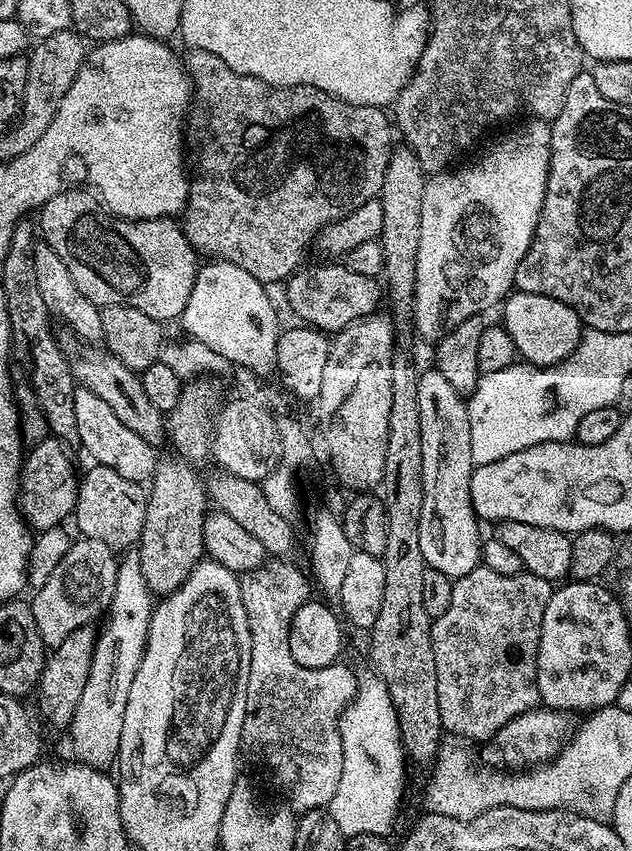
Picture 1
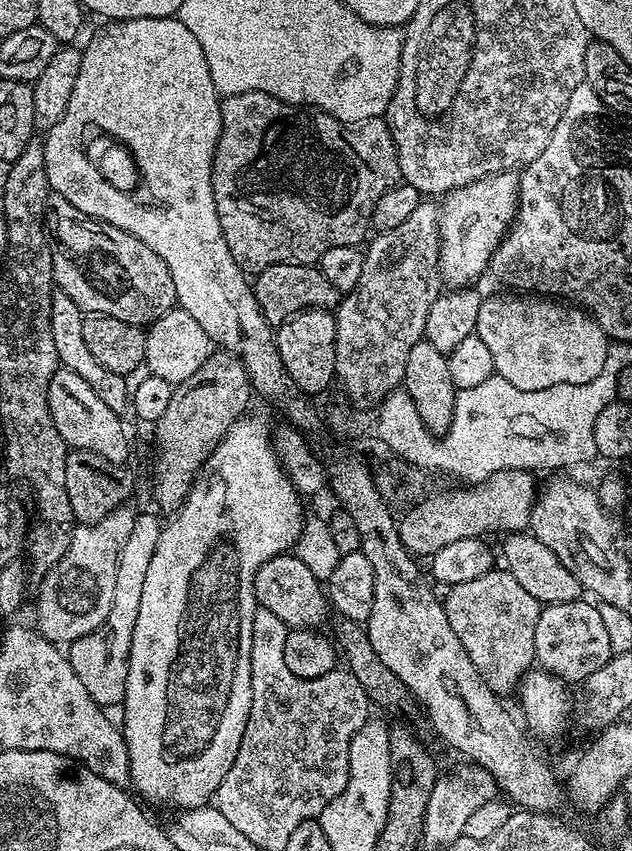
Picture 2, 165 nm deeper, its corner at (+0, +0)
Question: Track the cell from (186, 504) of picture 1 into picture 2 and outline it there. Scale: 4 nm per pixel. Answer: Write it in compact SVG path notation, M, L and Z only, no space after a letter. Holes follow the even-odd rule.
M213 350L210 358L202 362L202 366L186 382L175 385L170 407L166 414L154 425L156 431L156 456L160 461L156 464L156 504L157 509L175 510L180 507L186 494L192 489L192 480L200 471L210 453L216 449L216 444L230 430L230 426L249 411L248 403L254 400L252 377L244 368L244 363L237 356L223 350Z

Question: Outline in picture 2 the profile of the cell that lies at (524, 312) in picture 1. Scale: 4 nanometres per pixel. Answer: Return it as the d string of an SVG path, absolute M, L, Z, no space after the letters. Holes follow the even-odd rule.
M535 294L504 295L508 296L484 296L474 333L486 342L486 350L490 350L490 355L494 357L495 375L506 378L506 382L510 382L510 386L518 386L518 390L546 390L550 386L585 384L598 378L606 363L610 341L593 316L583 308L552 298Z

